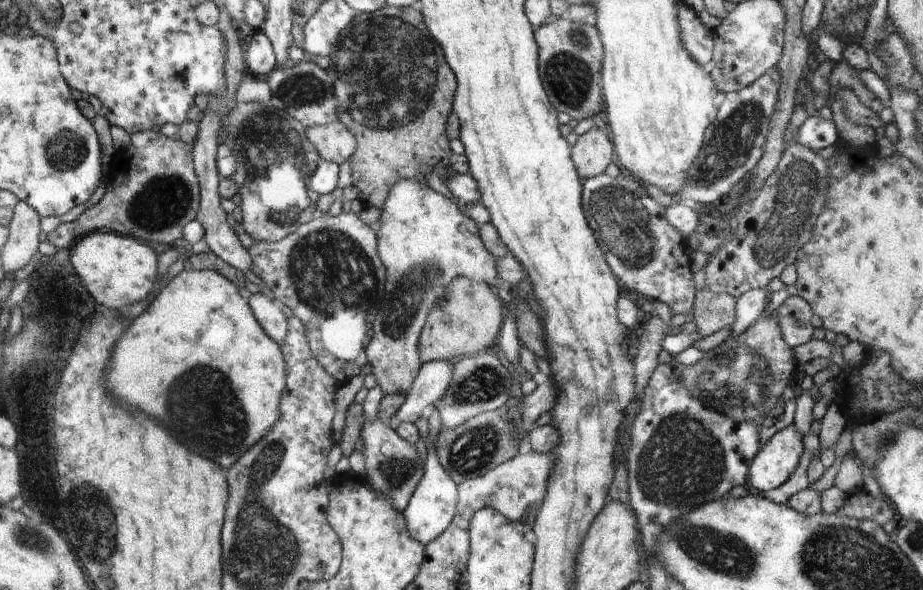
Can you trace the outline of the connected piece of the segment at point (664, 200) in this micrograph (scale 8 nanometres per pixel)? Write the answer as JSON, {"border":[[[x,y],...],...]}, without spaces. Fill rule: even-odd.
{"border":[[[768,73],[759,76],[747,87],[726,93],[721,101],[719,116],[706,131],[703,149],[687,170],[687,181],[677,193],[669,193],[657,186],[648,186],[647,193],[664,208],[668,208],[684,198],[692,198],[706,208],[718,198],[726,196],[738,180],[742,180],[754,166],[759,164],[766,151],[767,133],[770,131],[771,117],[778,107],[779,92],[776,84],[768,78]]]}

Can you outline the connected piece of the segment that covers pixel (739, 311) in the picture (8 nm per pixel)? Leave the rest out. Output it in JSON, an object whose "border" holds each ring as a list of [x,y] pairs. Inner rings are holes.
{"border":[[[752,289],[736,299],[736,318],[732,324],[732,336],[741,335],[764,312],[770,302],[768,289]]]}

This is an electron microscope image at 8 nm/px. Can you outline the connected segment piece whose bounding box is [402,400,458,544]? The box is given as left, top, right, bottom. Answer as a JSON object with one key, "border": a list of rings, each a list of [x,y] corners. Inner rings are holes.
{"border":[[[440,400],[434,402],[434,404],[430,404],[425,411],[426,417],[428,417],[429,435],[431,438],[428,444],[427,458],[422,468],[424,469],[424,474],[418,486],[414,489],[414,493],[411,495],[406,509],[402,510],[407,520],[409,533],[423,544],[429,544],[439,535],[442,535],[444,530],[448,529],[448,526],[450,526],[456,515],[458,501],[457,484],[444,468],[440,466],[437,456],[436,437],[441,431],[443,424],[436,404],[440,404]]]}

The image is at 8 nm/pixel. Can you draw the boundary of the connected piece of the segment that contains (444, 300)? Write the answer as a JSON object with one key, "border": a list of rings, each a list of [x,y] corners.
{"border":[[[457,277],[445,289],[445,294],[431,308],[426,326],[419,336],[419,355],[424,363],[435,360],[453,362],[468,355],[479,355],[490,348],[500,334],[502,302],[485,282]]]}

